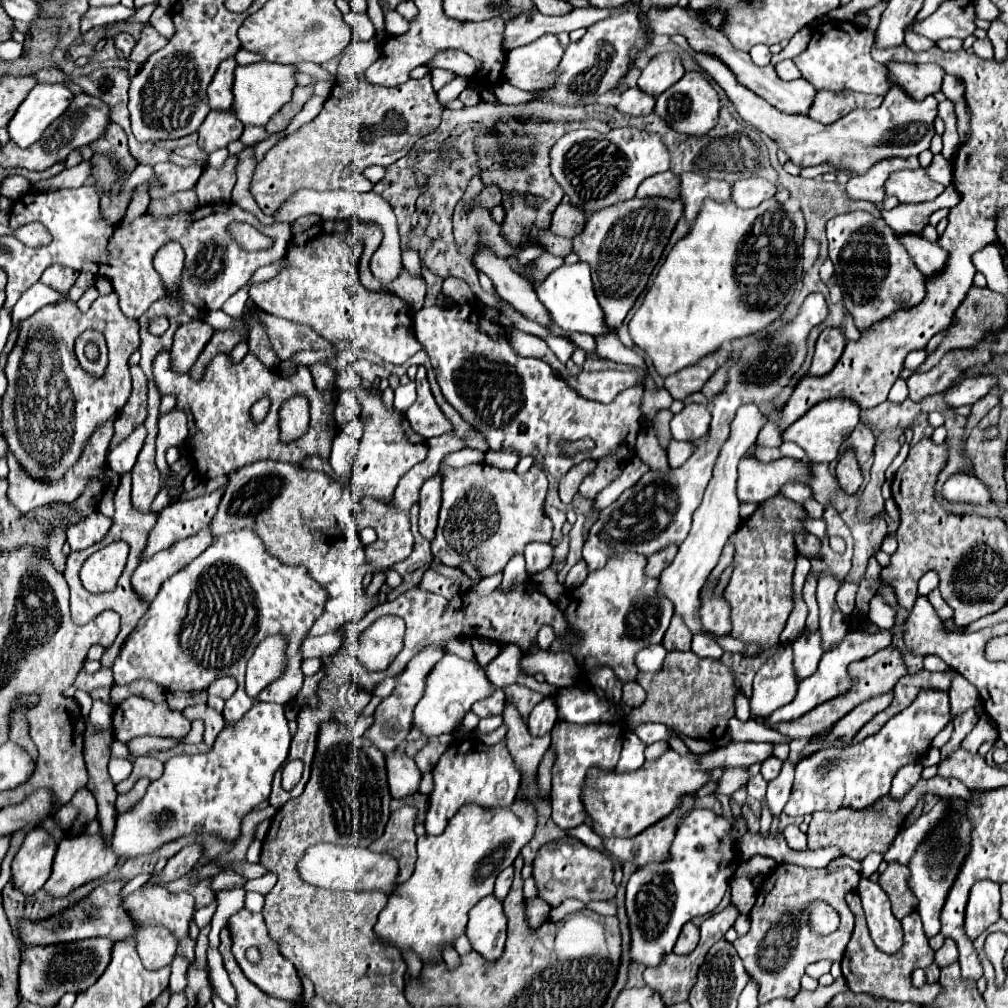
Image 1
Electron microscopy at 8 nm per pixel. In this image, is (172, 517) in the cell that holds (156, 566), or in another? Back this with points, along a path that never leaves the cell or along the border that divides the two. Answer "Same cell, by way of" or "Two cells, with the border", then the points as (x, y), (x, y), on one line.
Two cells, with the border (139, 561), (149, 560), (154, 554), (168, 549), (172, 544), (197, 534), (205, 527), (209, 527)

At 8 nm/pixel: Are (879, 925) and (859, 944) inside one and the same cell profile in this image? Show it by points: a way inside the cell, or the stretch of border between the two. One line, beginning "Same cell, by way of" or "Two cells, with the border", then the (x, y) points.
Two cells, with the border (856, 890), (861, 898), (872, 940), (882, 952), (893, 955), (903, 946), (904, 930), (901, 926), (901, 920)

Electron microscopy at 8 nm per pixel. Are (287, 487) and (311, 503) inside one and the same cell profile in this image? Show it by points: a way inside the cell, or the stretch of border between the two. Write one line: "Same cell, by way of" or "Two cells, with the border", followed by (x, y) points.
Same cell, by way of (299, 495)

